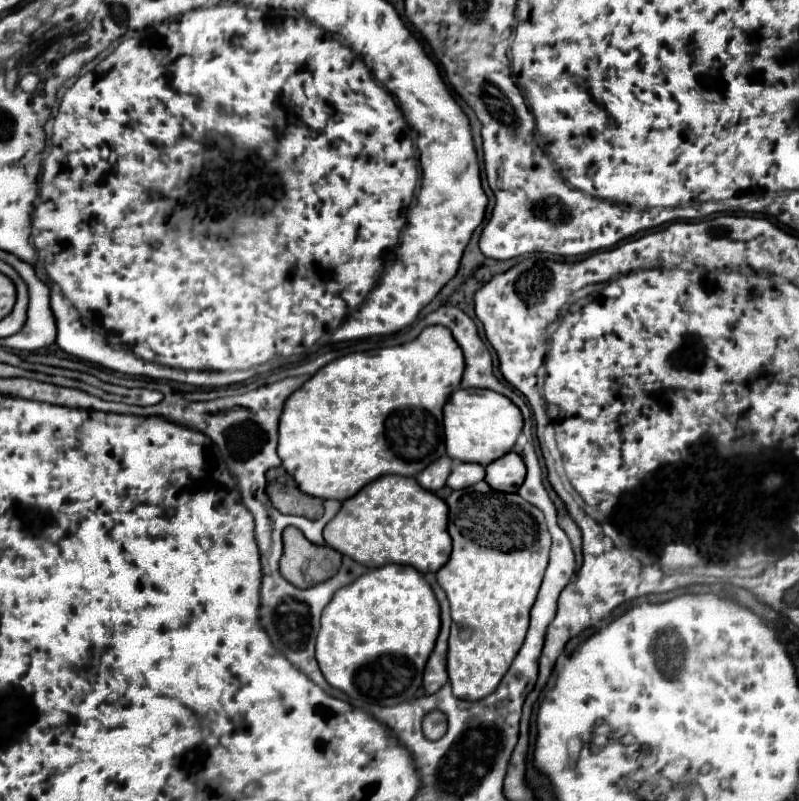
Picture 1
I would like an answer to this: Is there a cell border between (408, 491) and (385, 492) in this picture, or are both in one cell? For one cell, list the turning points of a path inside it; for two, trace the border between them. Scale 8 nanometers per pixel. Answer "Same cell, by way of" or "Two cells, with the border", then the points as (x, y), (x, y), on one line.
Same cell, by way of (405, 489), (390, 496)

